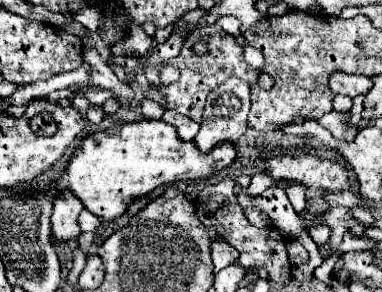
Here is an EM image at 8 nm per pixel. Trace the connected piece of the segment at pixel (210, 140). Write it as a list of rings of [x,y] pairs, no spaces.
[[[229,78],[227,82],[223,82],[221,86],[217,86],[215,90],[211,90],[211,94],[207,96],[207,104],[203,110],[203,122],[201,122],[201,130],[195,136],[195,142],[199,146],[201,152],[209,152],[217,142],[221,140],[233,140],[237,142],[241,138],[241,134],[247,128],[247,114],[249,114],[249,84],[239,80],[239,78]]]

